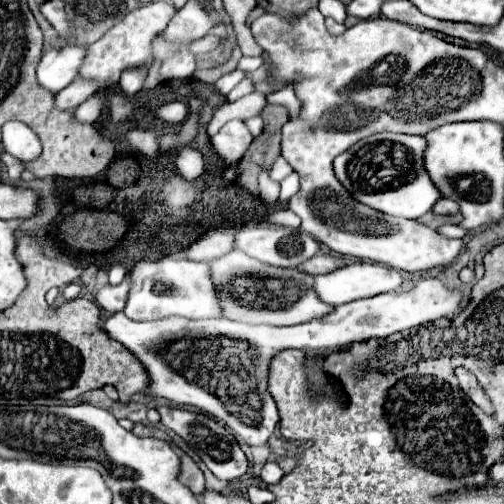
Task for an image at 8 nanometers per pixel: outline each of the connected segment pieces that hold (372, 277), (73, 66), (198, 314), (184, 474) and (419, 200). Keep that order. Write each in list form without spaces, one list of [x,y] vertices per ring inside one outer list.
[[[350,263],[340,271],[328,275],[316,275],[316,293],[320,299],[342,305],[364,297],[374,297],[378,293],[396,291],[402,285],[402,273],[376,263]]]
[[[62,45],[46,51],[38,65],[40,85],[46,91],[58,93],[78,77],[78,71],[86,55],[88,55],[86,45]]]
[[[162,257],[158,261],[142,259],[130,273],[130,293],[124,313],[136,321],[164,319],[164,317],[186,317],[186,319],[208,319],[220,317],[218,299],[214,293],[214,283],[206,263]]]
[[[178,449],[178,457],[180,457],[180,481],[194,493],[194,495],[200,495],[204,493],[204,473],[200,471],[200,467],[192,461],[192,457],[188,457],[182,449]]]
[[[378,133],[352,145],[348,151],[336,157],[334,171],[340,183],[352,193],[354,199],[366,203],[386,215],[420,219],[432,211],[436,201],[442,197],[424,169],[426,139],[418,135],[402,133]]]

